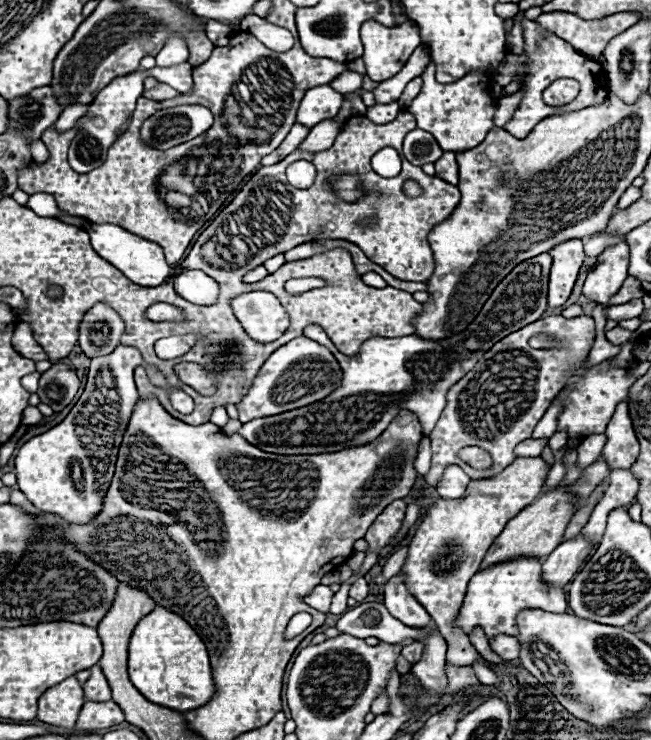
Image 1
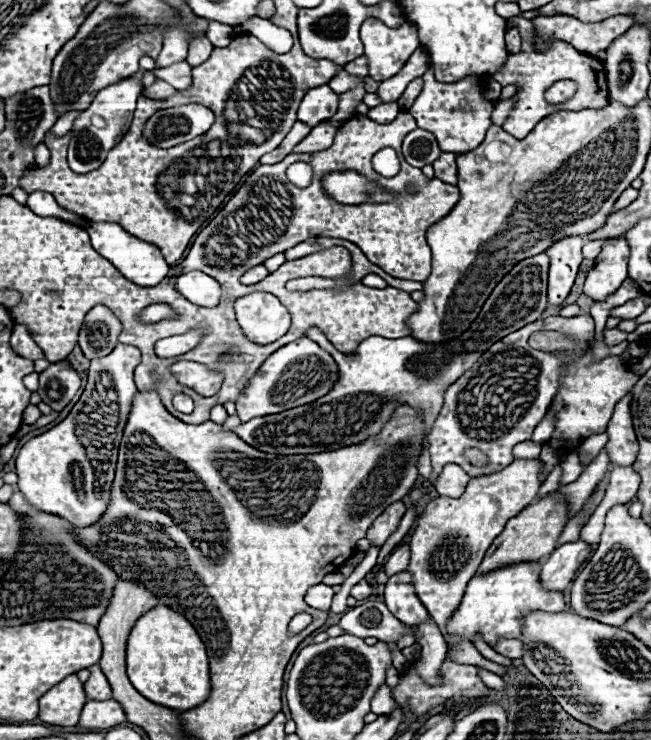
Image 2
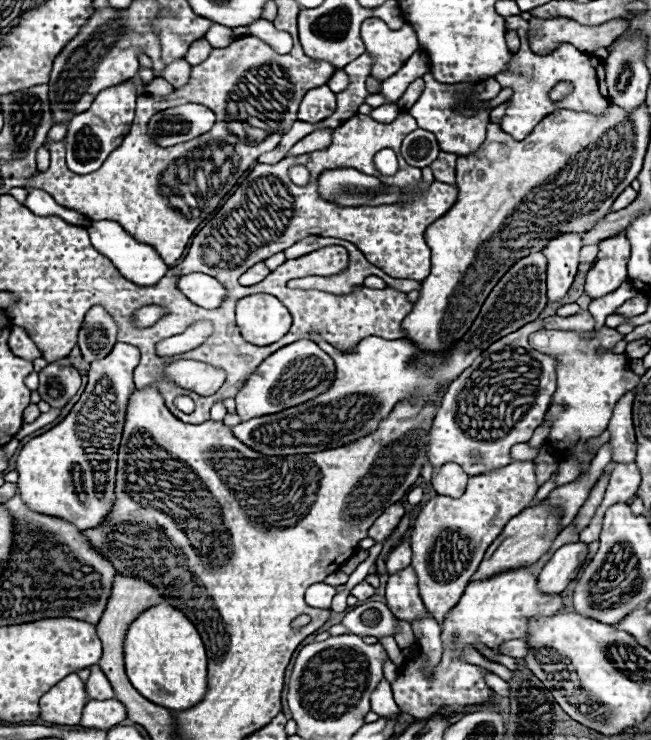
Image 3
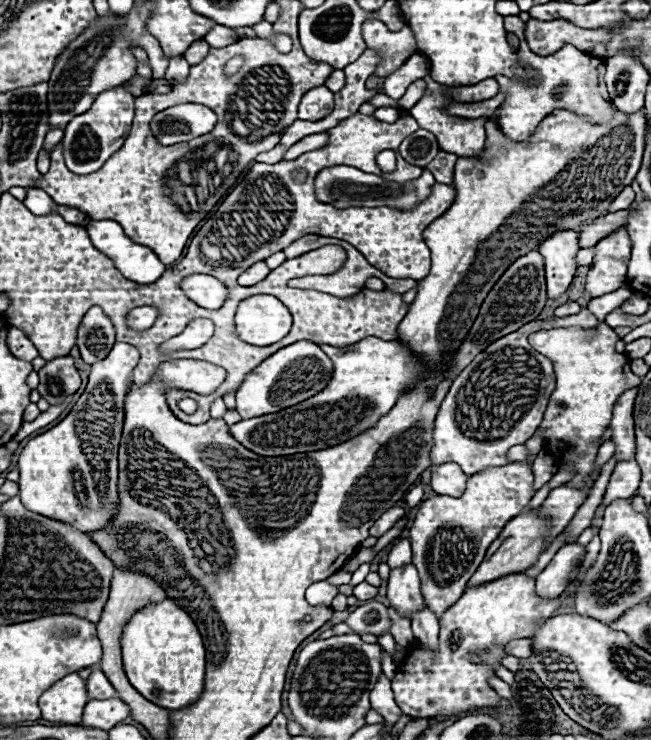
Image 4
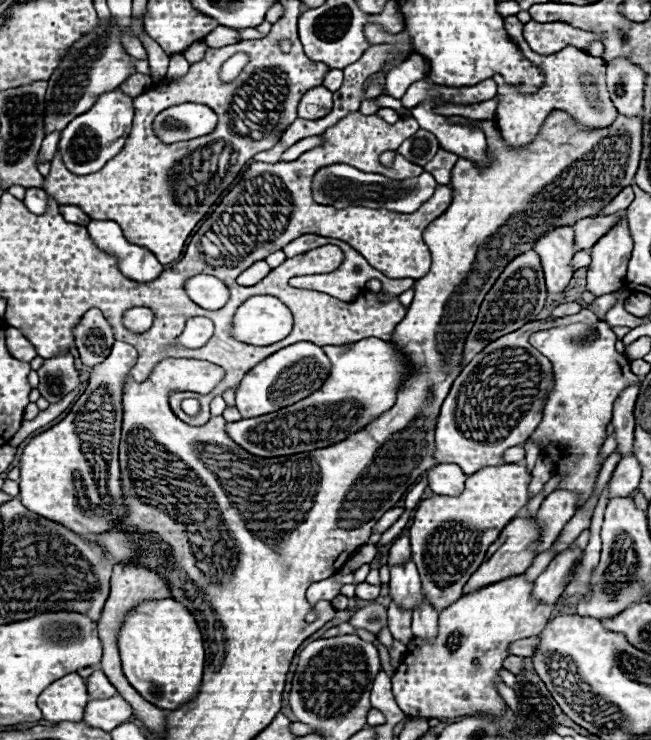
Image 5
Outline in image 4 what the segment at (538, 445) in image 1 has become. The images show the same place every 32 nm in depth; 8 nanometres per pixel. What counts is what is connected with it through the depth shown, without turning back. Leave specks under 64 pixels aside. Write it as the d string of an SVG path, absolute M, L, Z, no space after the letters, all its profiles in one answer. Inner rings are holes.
M516 444L514 448L508 450L508 460L510 462L524 462L528 456L530 456L530 452L528 452L528 448L524 444Z

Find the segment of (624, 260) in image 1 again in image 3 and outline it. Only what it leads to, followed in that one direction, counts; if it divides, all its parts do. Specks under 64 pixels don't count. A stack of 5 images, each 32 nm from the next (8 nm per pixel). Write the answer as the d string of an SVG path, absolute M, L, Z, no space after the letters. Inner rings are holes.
M624 234L606 238L600 242L600 252L590 268L584 284L584 292L590 298L602 298L614 292L624 280L628 280L626 264L630 258L630 242Z

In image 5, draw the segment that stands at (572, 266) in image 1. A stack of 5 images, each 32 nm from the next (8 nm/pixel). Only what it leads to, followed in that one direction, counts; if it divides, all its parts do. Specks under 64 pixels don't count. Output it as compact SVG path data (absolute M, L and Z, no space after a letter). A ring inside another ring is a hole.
M564 226L556 228L548 234L544 234L536 244L534 252L540 254L548 294L560 294L568 286L574 270L572 270L572 258L576 254L574 250L574 230Z

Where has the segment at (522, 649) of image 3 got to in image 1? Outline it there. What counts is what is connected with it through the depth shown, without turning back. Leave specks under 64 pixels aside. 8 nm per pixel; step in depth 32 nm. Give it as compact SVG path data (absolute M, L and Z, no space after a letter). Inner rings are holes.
M498 634L490 640L490 648L492 652L496 652L498 656L502 656L502 660L514 660L518 658L518 640L514 636L506 636L506 634Z

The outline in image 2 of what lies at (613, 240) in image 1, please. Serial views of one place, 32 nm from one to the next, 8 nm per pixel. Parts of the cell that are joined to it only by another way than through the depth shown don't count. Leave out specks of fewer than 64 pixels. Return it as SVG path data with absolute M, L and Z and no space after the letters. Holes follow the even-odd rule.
M598 238L598 240L586 242L586 244L584 244L584 248L582 248L582 254L584 254L584 258L588 258L588 260L596 258L596 256L600 254L600 250L602 250L602 246L604 246L606 242L608 242L608 238Z

